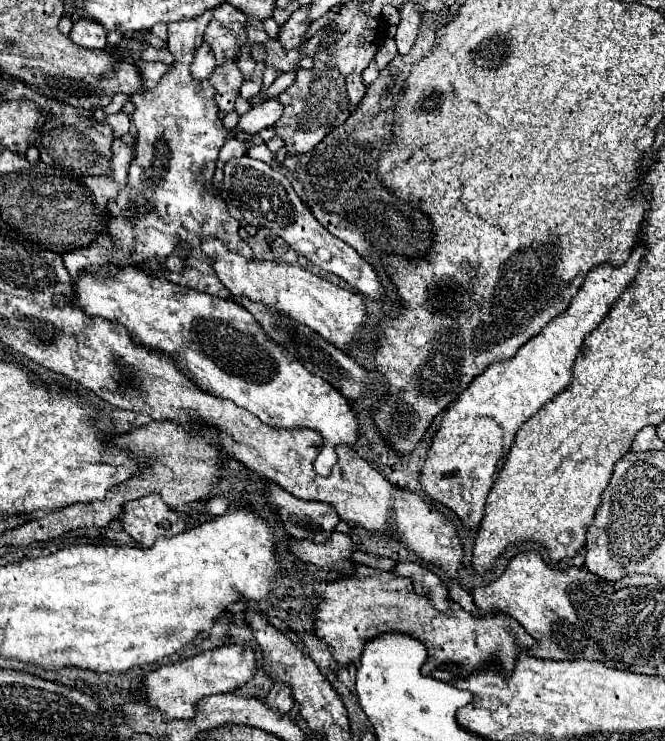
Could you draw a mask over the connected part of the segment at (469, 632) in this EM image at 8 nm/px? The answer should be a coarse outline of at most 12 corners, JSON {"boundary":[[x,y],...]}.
{"boundary":[[368,565],[314,583],[312,633],[340,667],[384,633],[424,643],[422,675],[508,675],[534,639],[506,615],[452,615]]}

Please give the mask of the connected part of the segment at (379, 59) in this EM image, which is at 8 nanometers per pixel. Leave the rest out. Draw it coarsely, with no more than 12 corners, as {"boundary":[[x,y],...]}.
{"boundary":[[386,37],[376,53],[382,71],[396,57],[396,43]]}

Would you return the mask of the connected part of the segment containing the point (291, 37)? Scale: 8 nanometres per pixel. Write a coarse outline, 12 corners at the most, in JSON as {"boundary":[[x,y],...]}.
{"boundary":[[302,5],[284,23],[278,41],[284,49],[294,49],[302,43],[308,31]]}

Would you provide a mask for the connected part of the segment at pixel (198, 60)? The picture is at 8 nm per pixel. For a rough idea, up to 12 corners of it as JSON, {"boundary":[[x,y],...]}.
{"boundary":[[206,41],[196,49],[192,75],[208,79],[216,67]]}

